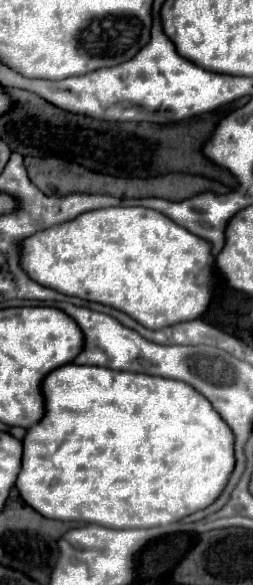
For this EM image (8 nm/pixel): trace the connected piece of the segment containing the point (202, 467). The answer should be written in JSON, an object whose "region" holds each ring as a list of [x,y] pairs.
{"region":[[[66,364],[46,376],[46,380],[42,382],[42,396],[44,396],[44,416],[38,424],[26,430],[26,436],[22,440],[24,444],[22,470],[16,478],[16,488],[22,500],[46,518],[68,520],[68,522],[92,522],[108,528],[150,528],[150,526],[170,524],[170,522],[182,520],[192,512],[198,512],[210,506],[220,496],[222,488],[228,482],[228,476],[234,470],[232,432],[228,432],[228,426],[224,424],[224,420],[216,416],[216,410],[212,408],[212,404],[206,404],[200,392],[196,392],[192,386],[184,382],[162,378],[162,376],[150,376],[150,374],[118,372],[110,368],[98,368],[98,366]]]}

